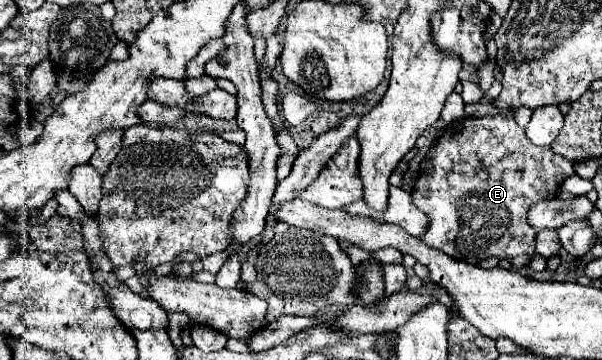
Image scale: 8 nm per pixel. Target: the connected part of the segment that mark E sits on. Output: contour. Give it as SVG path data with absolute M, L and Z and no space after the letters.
M512 115L496 117L466 117L458 123L448 125L428 157L422 161L418 171L412 201L414 205L428 215L426 233L420 237L428 247L444 251L452 259L478 265L488 257L508 259L512 267L520 269L530 263L534 257L534 237L536 229L528 223L528 211L548 199L556 197L560 185L566 177L574 175L574 165L556 155L550 147L536 147L528 141L526 133Z

